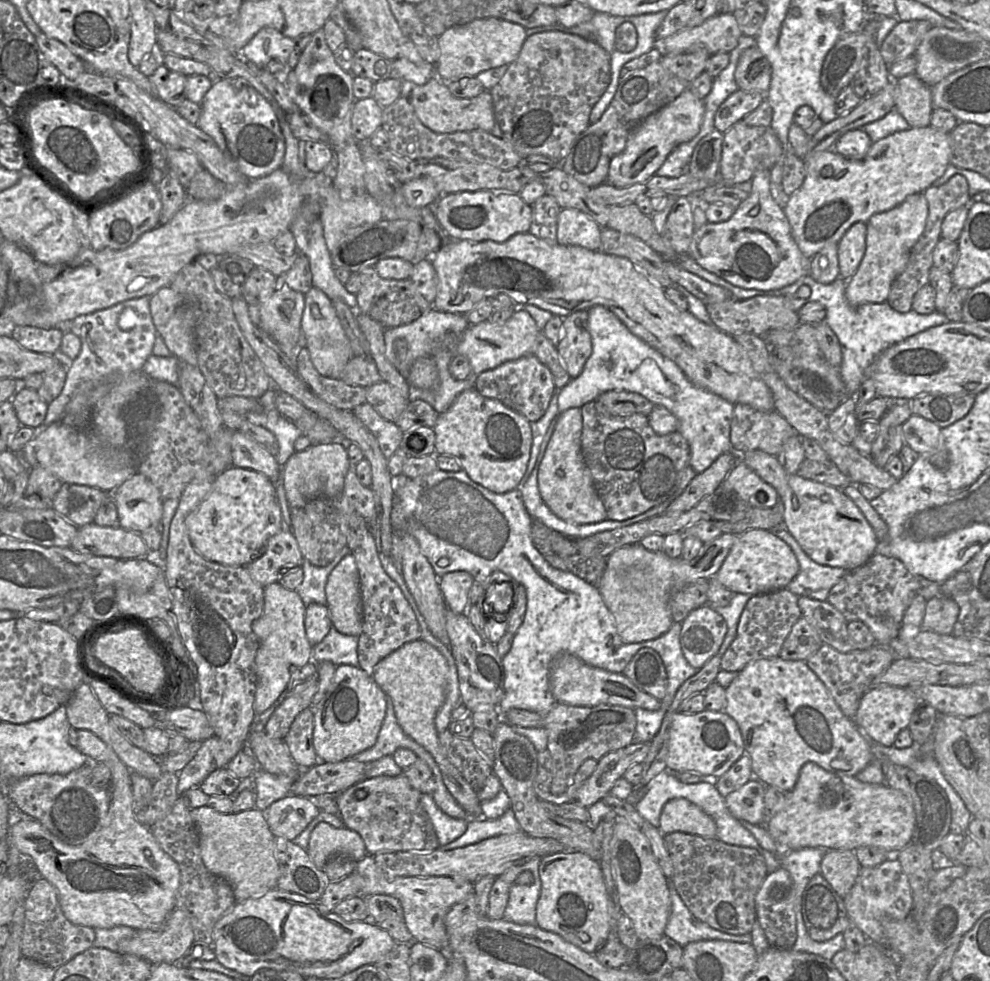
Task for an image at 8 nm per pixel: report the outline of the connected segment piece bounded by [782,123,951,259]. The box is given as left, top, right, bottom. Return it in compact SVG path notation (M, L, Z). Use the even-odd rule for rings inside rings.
M793 123L788 132L788 144L803 160L806 176L782 209L801 253L811 259L826 245L838 244L853 224L867 223L873 215L889 211L910 195L923 193L933 186L950 164L949 134L932 126L910 127L873 143L862 160L851 160L833 150L809 153L810 137Z

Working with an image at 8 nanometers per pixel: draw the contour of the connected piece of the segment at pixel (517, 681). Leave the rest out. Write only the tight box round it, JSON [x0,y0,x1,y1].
[390,470,697,743]

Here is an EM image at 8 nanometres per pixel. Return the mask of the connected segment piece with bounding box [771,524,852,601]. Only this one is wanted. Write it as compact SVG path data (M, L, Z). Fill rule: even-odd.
M784 524L782 527L771 529L773 534L792 549L799 563L799 572L787 585L787 589L799 596L806 596L814 600L825 601L830 590L849 571L844 568L830 567L814 562L789 533Z

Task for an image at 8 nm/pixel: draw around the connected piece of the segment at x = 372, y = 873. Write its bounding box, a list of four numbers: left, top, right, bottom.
[355,854,474,952]

